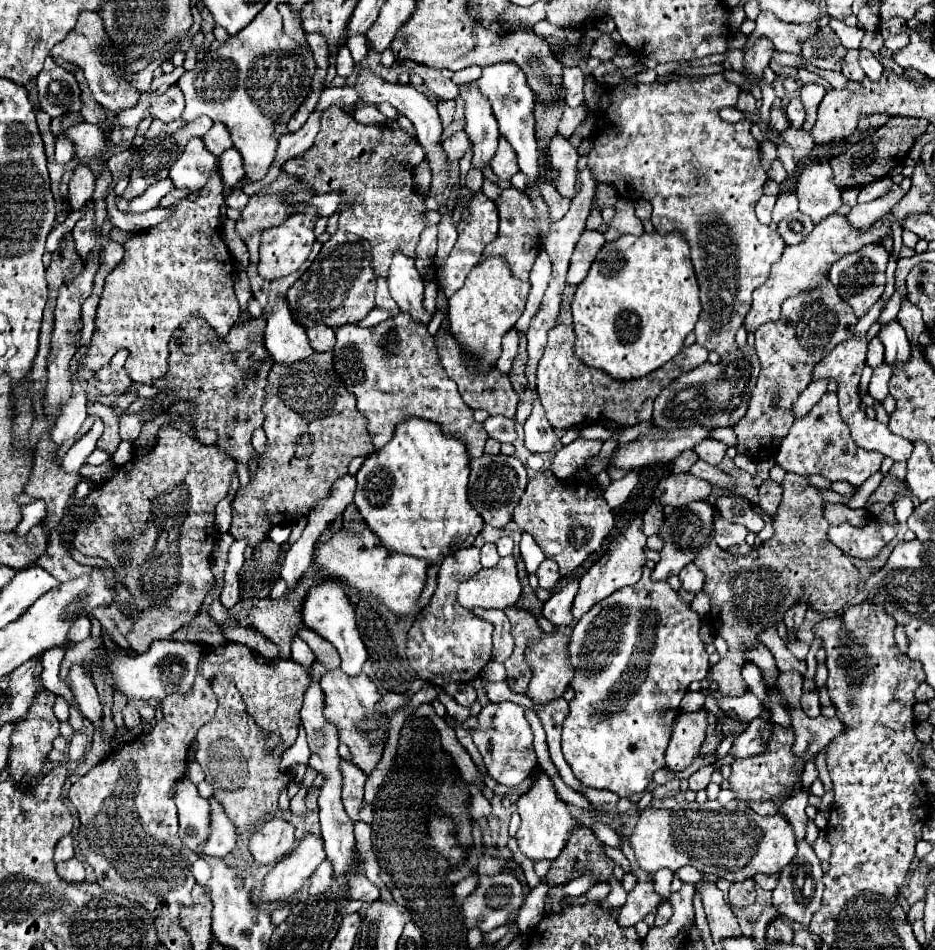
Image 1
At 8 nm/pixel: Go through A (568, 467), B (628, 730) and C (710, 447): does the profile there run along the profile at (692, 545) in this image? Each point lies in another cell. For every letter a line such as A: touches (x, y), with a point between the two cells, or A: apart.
A: apart
B: touches (656, 581)
C: apart

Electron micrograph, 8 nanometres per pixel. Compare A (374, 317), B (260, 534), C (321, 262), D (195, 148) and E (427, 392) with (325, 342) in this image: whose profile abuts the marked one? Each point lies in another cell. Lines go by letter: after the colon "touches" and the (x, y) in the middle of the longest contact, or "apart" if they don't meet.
A: apart
B: touches (323, 351)
C: touches (319, 324)
D: apart
E: touches (335, 340)

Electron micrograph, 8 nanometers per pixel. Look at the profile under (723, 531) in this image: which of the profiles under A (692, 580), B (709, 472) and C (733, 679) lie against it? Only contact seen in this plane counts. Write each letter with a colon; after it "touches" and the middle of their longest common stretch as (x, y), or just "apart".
A: apart
B: apart
C: touches (718, 545)

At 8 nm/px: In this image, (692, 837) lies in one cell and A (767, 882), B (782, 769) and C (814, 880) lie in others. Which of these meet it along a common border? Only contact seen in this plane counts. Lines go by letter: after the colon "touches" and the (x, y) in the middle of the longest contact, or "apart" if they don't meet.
A: touches (765, 873)
B: touches (741, 801)
C: touches (792, 859)

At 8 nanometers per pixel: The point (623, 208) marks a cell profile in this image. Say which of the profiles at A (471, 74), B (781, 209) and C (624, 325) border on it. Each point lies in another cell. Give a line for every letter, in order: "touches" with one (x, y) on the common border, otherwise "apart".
A: apart
B: apart
C: touches (625, 234)

